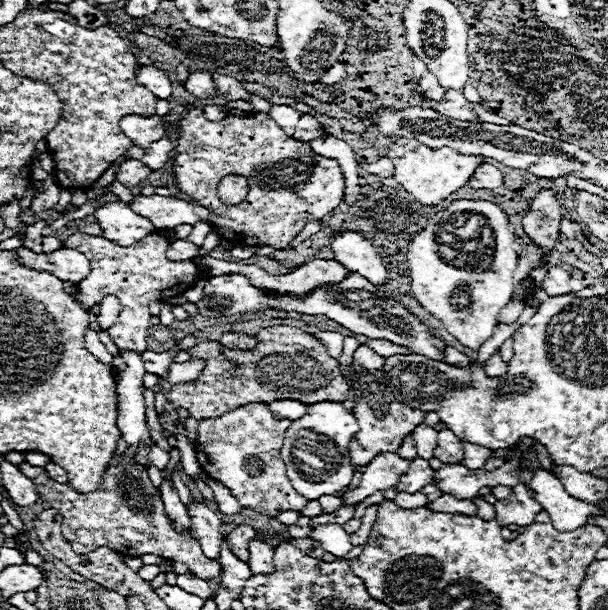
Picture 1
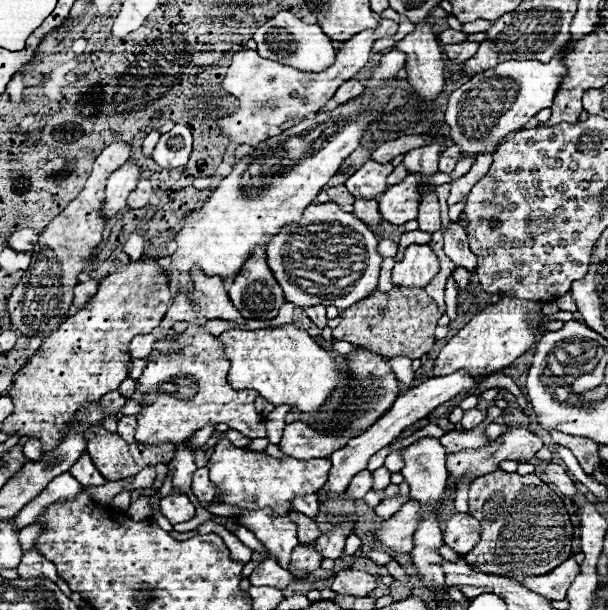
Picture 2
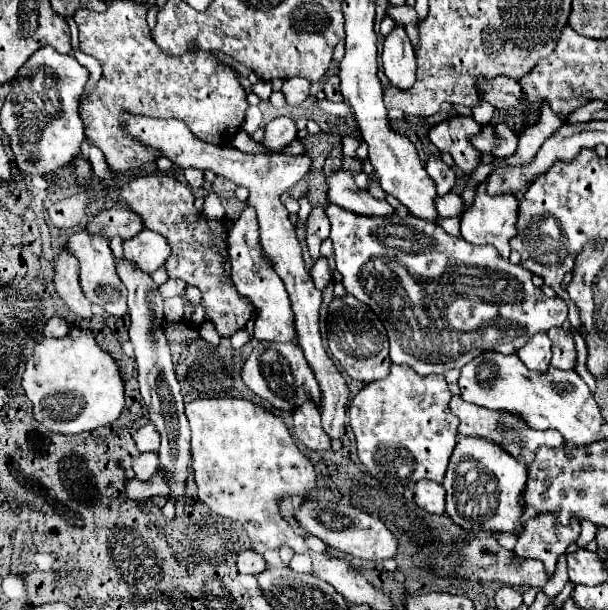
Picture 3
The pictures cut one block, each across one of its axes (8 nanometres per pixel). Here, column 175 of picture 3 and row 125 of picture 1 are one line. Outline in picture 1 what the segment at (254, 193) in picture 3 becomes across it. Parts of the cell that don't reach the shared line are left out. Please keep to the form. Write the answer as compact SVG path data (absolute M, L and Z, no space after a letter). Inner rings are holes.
M124 116L120 120L120 130L132 140L134 146L148 148L152 142L164 136L164 124L160 116Z

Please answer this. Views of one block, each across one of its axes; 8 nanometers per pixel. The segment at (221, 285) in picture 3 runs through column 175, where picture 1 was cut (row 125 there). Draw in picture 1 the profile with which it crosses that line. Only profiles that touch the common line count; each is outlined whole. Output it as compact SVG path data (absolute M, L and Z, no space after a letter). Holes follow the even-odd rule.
M192 108L184 114L178 124L180 140L176 146L174 158L174 174L178 180L178 188L188 194L198 204L212 210L216 234L226 238L228 242L240 242L246 246L274 246L284 248L290 240L294 240L306 222L322 220L328 212L340 206L344 198L344 178L340 174L340 166L336 160L318 156L312 152L308 142L292 140L284 134L284 130L270 118L270 114L254 114L252 118L226 116L220 122L212 122L204 116L202 108ZM240 174L248 180L248 194L240 204L226 204L218 198L216 190L224 176Z

